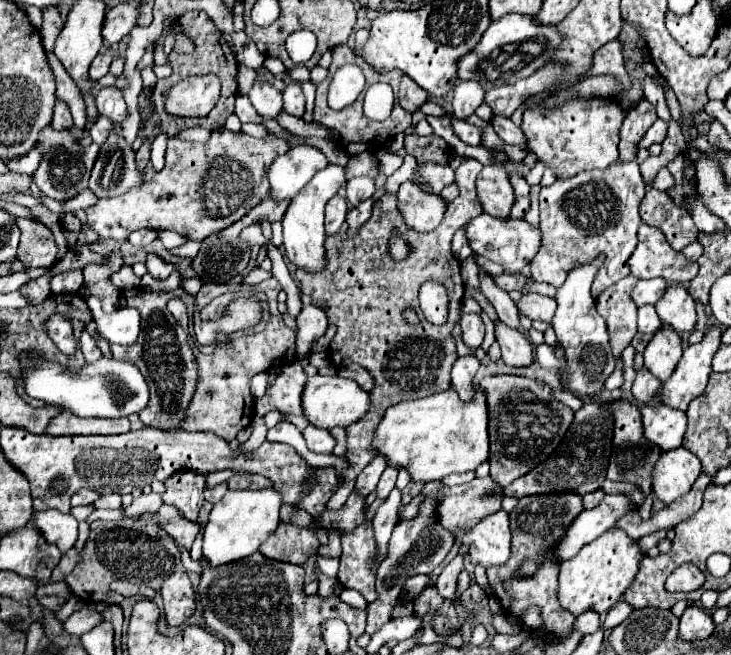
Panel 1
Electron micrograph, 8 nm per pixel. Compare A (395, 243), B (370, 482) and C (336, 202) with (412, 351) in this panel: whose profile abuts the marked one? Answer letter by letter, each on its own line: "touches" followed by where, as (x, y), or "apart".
A: touches (403, 238)
B: touches (361, 471)
C: touches (334, 234)

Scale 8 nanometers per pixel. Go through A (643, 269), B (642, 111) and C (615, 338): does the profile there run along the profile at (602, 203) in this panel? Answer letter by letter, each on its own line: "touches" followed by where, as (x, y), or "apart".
A: touches (634, 248)
B: touches (625, 160)
C: touches (611, 285)

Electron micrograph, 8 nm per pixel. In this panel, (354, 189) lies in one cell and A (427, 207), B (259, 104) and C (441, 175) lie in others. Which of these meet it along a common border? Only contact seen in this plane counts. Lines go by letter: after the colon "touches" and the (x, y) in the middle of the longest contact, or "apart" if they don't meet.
A: apart
B: apart
C: apart

